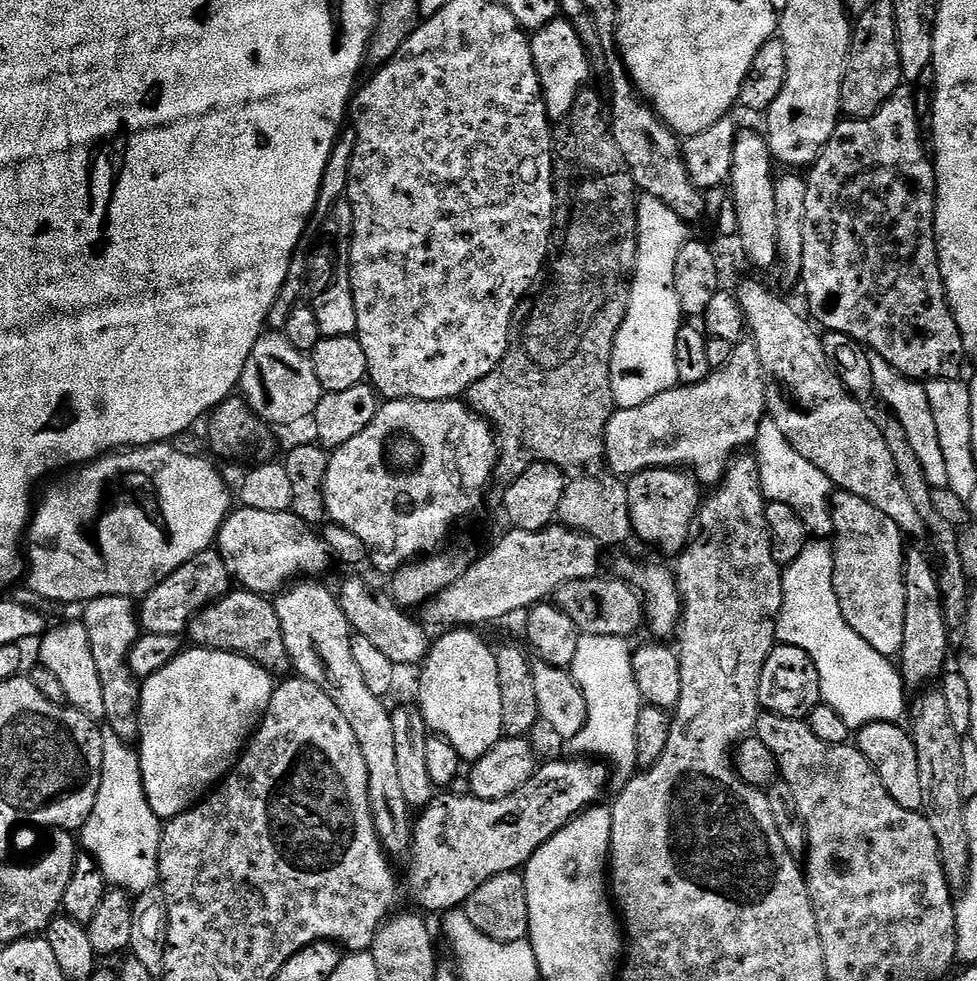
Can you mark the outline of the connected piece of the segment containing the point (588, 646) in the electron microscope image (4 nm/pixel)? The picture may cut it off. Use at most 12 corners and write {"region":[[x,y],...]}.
{"region":[[581,635],[572,677],[586,726],[580,758],[610,765],[617,785],[637,775],[633,645]]}

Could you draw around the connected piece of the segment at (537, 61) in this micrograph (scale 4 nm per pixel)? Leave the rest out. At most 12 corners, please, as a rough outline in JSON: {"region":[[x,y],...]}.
{"region":[[563,18],[531,37],[549,121],[585,91],[588,52]]}

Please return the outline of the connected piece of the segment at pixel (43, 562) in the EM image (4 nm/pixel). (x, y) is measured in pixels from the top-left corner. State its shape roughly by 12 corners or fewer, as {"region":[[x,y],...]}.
{"region":[[171,443],[39,497],[28,588],[143,598],[209,551],[234,492]]}

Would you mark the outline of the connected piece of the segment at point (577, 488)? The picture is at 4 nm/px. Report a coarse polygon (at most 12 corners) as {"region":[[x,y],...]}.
{"region":[[569,479],[558,520],[601,546],[634,533],[627,483]]}

